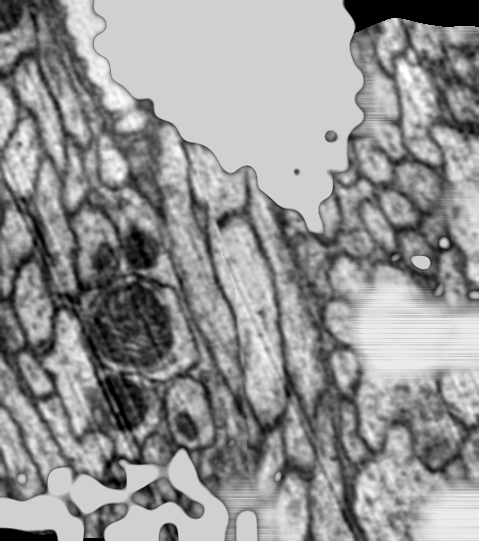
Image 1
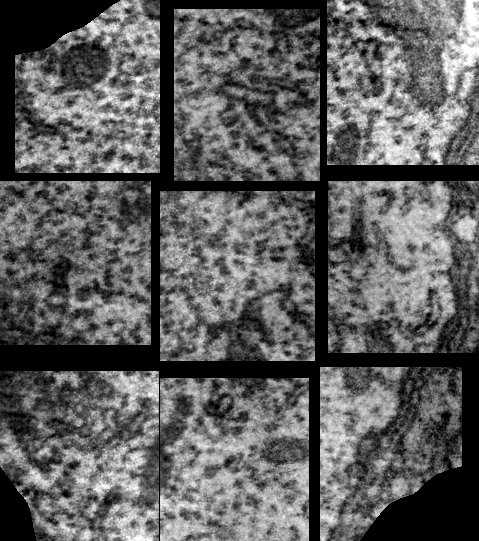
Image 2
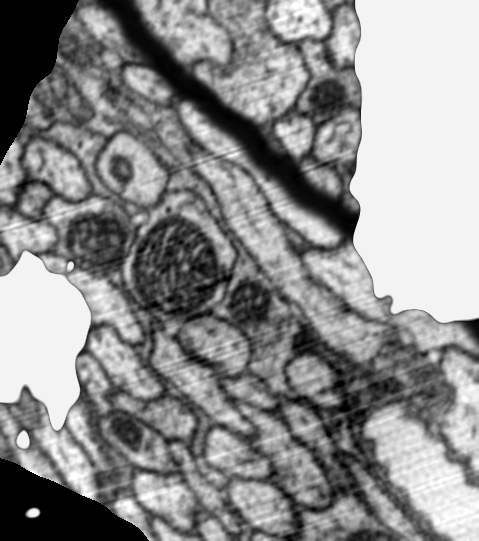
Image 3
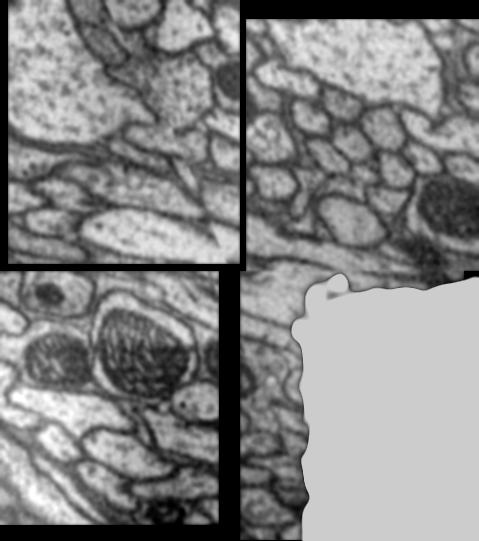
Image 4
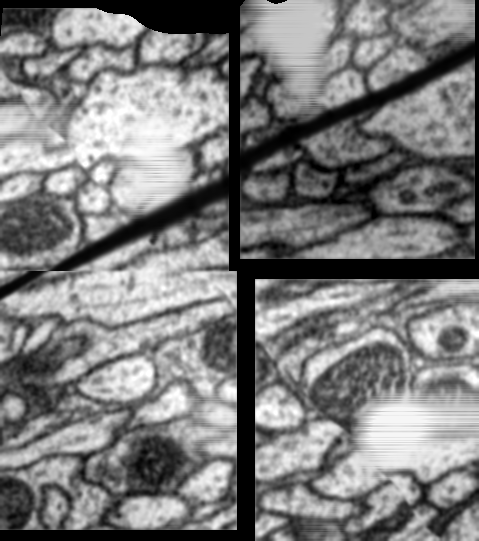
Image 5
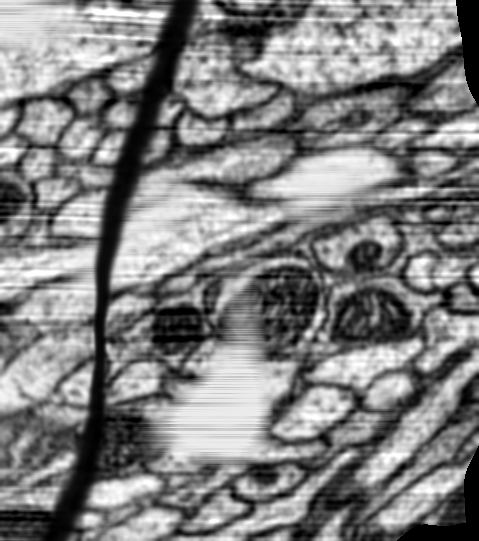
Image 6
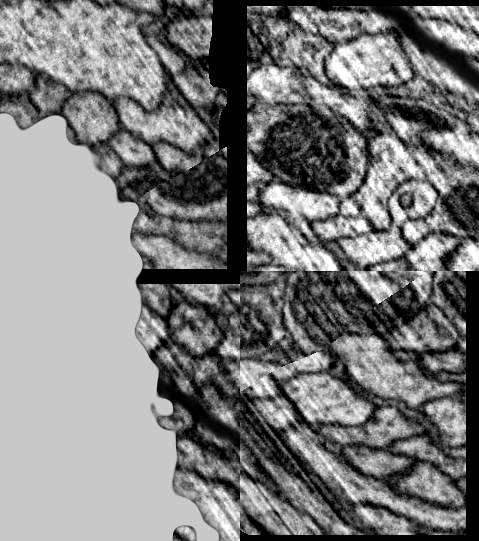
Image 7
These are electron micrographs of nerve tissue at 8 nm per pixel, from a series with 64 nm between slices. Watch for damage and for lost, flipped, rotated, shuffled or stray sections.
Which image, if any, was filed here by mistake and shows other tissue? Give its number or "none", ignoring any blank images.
2

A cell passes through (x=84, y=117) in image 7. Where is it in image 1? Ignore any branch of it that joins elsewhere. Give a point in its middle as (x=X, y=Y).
(x=420, y=185)

